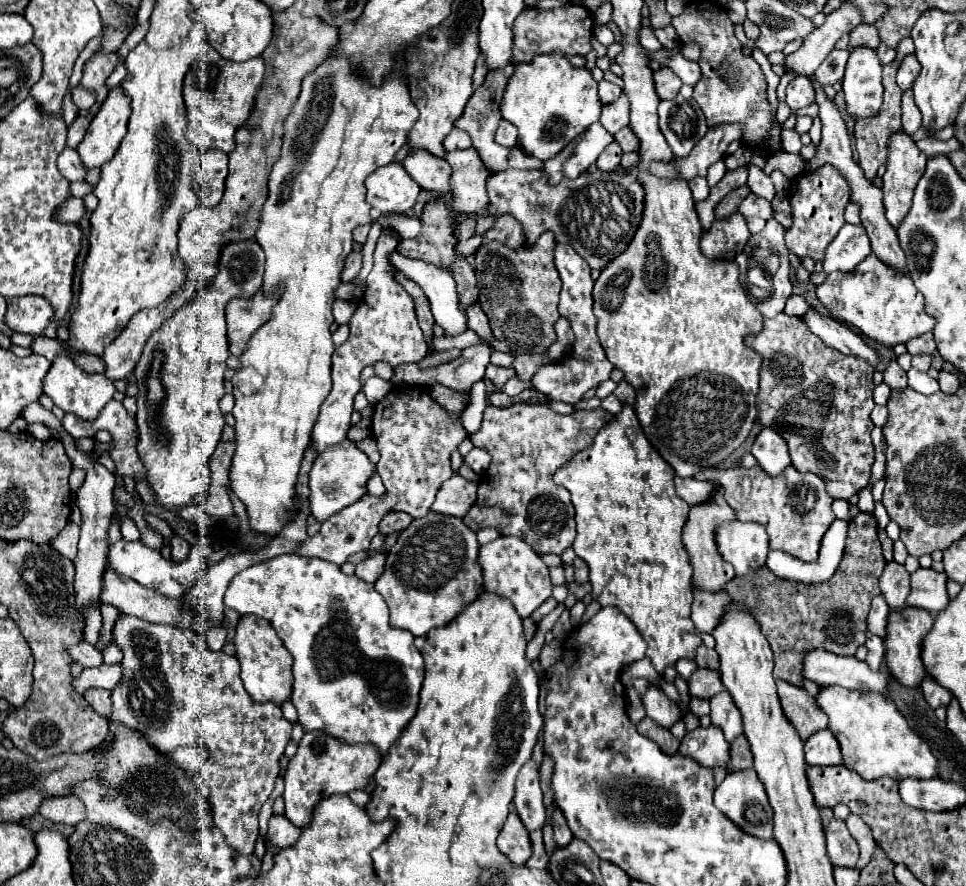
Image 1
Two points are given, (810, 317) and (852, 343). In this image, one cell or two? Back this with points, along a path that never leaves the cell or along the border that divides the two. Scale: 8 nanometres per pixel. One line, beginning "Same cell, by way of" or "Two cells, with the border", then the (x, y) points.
Same cell, by way of (840, 337)

